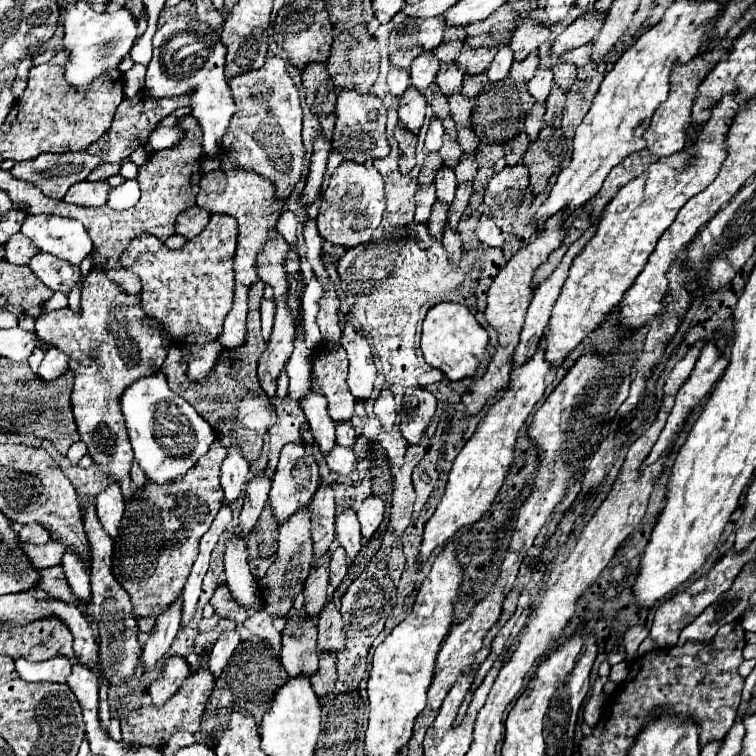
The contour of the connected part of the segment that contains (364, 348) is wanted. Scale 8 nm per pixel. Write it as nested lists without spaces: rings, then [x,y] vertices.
[[[344,324],[340,344],[348,354],[348,388],[356,400],[366,402],[372,394],[372,384],[376,378],[376,366],[372,362],[372,350],[350,324]]]

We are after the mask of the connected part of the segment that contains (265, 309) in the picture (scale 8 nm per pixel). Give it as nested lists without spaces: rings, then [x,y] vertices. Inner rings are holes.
[[[262,300],[262,338],[268,342],[274,324],[274,302]]]

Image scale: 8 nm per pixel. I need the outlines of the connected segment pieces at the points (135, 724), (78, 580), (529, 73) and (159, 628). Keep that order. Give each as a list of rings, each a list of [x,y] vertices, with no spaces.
[[[208,656],[202,658],[200,668],[188,676],[184,686],[176,692],[176,696],[172,700],[168,700],[160,710],[156,710],[152,706],[144,706],[138,712],[124,716],[122,718],[122,742],[132,744],[132,746],[156,746],[160,750],[180,730],[186,730],[190,734],[200,732],[200,720],[204,714],[208,696],[212,694],[212,688],[214,688],[214,680],[212,680],[212,674],[208,672],[206,660],[208,660]]]
[[[66,550],[60,566],[64,570],[64,576],[72,594],[76,594],[80,602],[88,604],[90,602],[90,572],[84,568],[82,558],[72,554],[72,550]]]
[[[530,54],[526,60],[512,64],[508,78],[516,80],[516,82],[530,82],[534,72],[536,72],[536,68],[538,68],[538,56]]]
[[[178,596],[170,604],[170,608],[156,618],[156,628],[150,634],[150,638],[144,642],[142,662],[144,662],[148,672],[156,668],[156,662],[162,660],[162,656],[168,652],[170,644],[174,642],[174,638],[178,634],[178,628],[180,628],[180,604],[182,604],[182,596]]]

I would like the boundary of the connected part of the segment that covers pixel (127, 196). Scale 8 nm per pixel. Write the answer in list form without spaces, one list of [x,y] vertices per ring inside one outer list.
[[[126,180],[124,184],[114,186],[108,192],[106,206],[110,206],[112,210],[126,210],[126,208],[132,208],[138,202],[138,198],[140,198],[138,182],[136,180]]]

